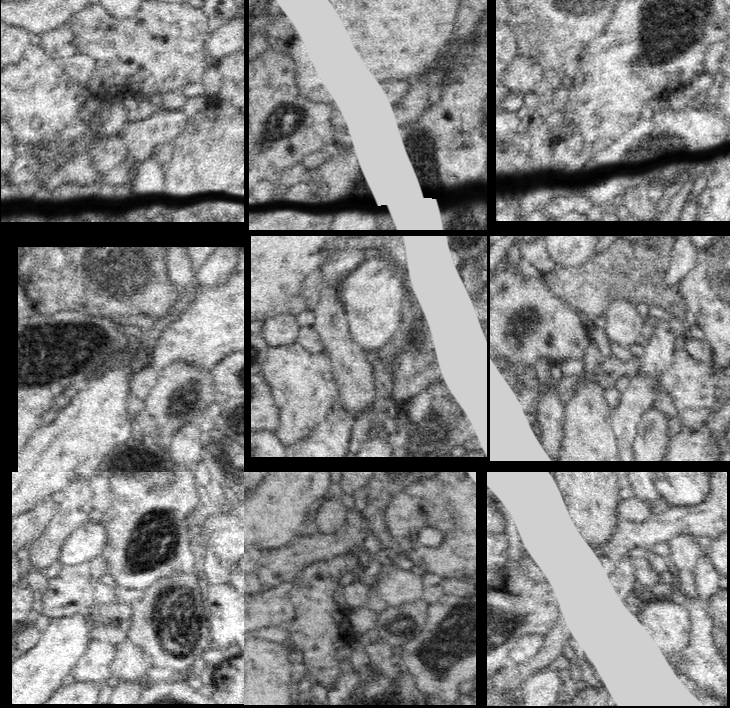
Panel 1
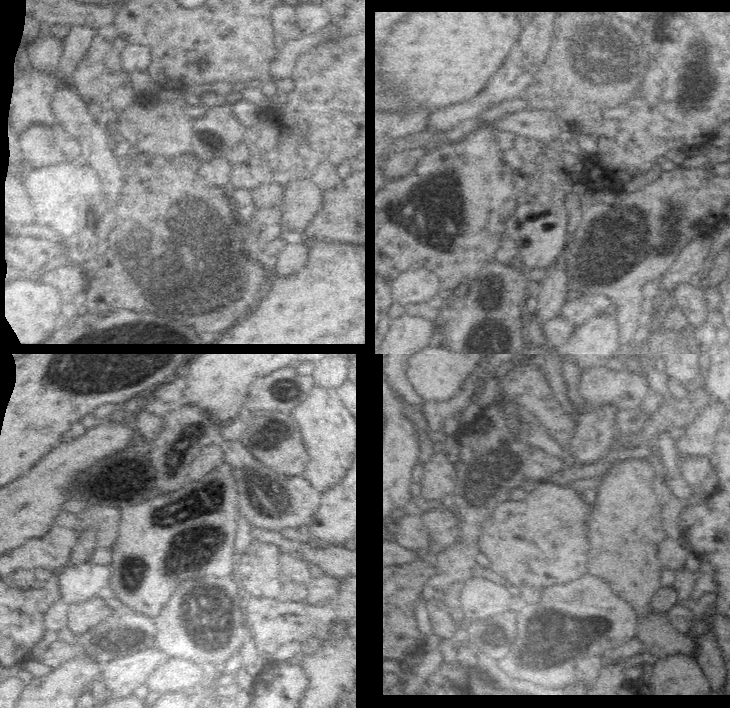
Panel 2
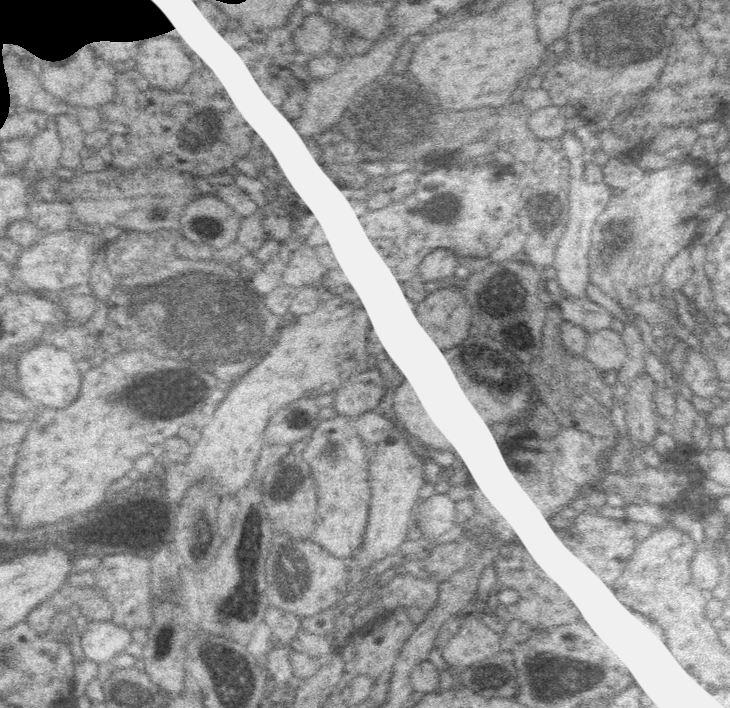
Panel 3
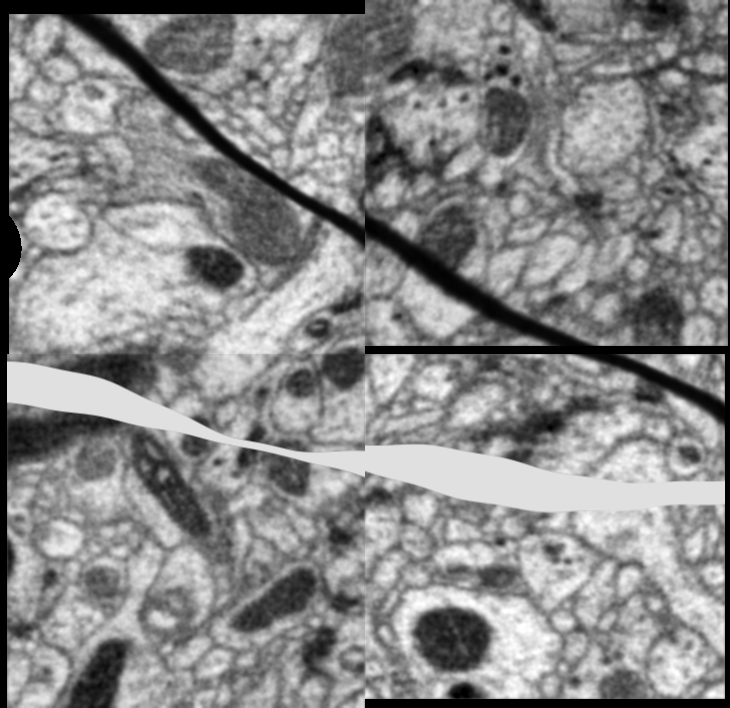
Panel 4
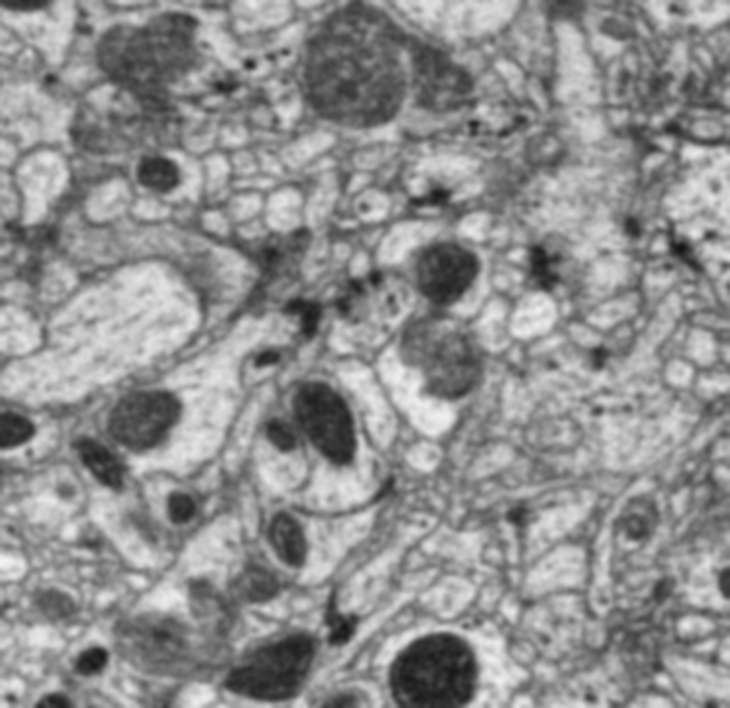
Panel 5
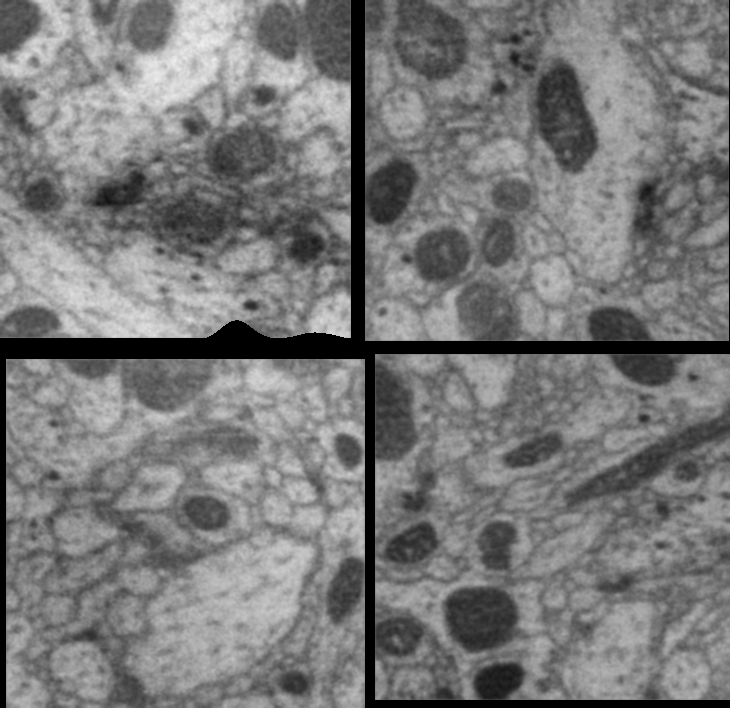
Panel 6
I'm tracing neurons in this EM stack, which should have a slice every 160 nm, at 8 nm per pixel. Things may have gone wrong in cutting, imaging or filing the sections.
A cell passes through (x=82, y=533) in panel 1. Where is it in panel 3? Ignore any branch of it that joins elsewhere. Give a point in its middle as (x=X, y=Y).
(x=101, y=642)

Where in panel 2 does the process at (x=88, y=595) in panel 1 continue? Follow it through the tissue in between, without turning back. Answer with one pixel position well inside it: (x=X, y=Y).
(x=83, y=617)

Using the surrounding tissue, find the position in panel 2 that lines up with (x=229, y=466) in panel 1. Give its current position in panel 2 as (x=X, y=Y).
(x=246, y=472)

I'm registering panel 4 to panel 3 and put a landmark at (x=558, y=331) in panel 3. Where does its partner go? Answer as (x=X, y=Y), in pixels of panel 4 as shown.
(x=496, y=252)

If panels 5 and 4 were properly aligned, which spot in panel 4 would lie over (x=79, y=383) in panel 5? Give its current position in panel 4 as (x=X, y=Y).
(x=134, y=308)

